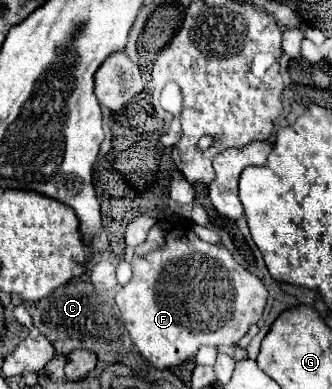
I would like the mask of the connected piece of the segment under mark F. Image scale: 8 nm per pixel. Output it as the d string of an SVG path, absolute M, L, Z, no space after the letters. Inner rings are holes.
M188 227L168 231L164 237L164 247L154 249L144 257L134 257L132 269L134 277L116 293L116 305L122 313L132 343L158 369L176 367L194 359L200 345L236 345L246 335L250 325L258 323L268 299L264 283L236 263L228 249L198 239L198 235ZM180 287L188 287L190 291L180 293Z

